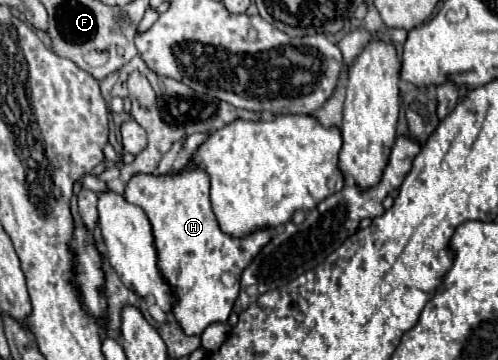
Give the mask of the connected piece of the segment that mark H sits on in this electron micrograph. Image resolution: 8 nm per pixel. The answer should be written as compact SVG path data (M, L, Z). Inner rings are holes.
M199 168L191 172L179 170L167 176L137 174L125 186L123 194L131 204L139 206L151 222L159 272L171 288L177 288L177 302L171 314L181 330L187 336L199 336L209 324L227 322L239 294L239 276L245 264L257 256L273 232L265 228L247 238L223 234L209 202L209 176ZM223 274L231 276L233 282L225 284Z

